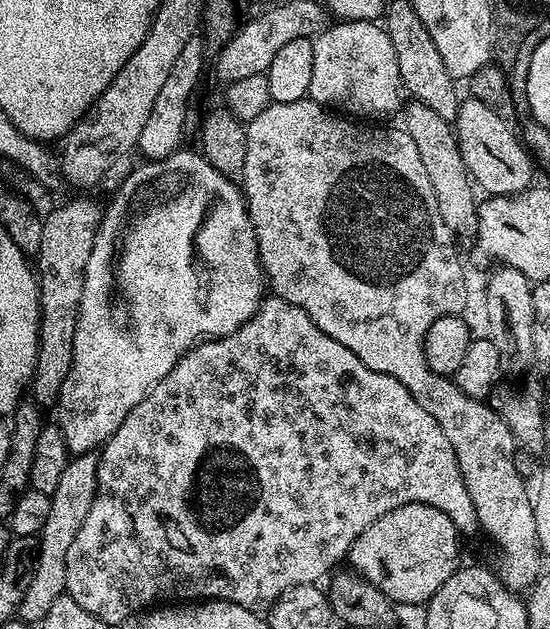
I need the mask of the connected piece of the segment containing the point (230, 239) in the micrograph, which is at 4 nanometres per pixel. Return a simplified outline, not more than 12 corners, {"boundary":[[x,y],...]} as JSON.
{"boundary":[[188,147],[104,206],[55,424],[92,453],[267,293]]}

